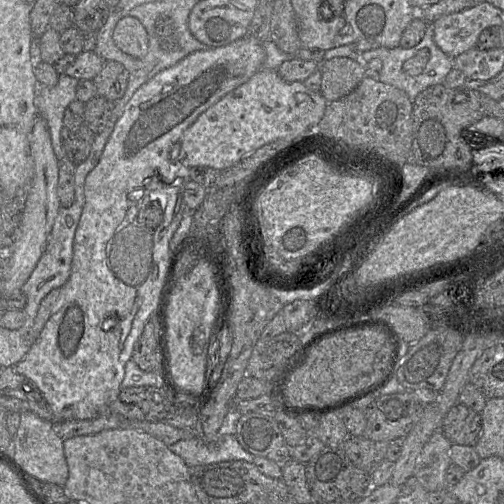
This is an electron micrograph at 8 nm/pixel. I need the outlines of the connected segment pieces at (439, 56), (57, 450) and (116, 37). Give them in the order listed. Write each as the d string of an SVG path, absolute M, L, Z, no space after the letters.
M428 23L424 37L412 48L404 49L400 46L395 48L379 47L358 54L354 44L347 44L326 50L324 61L335 57L359 58L364 64L367 64L373 58L379 58L383 64L381 72L376 73L366 67L365 76L404 91L412 100L426 88L437 84L443 84L445 77L453 68L454 59L448 57L436 45L432 23Z
M31 411L21 412L20 425L12 437L12 446L9 451L16 462L37 480L61 487L66 483L68 466L64 455L63 440L54 432L53 422L44 420Z
M135 17L121 18L113 31L113 41L125 54L134 58L144 58L149 48L149 38L142 23Z

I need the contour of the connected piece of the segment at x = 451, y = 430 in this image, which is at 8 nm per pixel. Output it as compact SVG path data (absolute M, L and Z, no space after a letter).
M457 403L443 419L441 431L452 445L474 447L482 432L481 413Z

